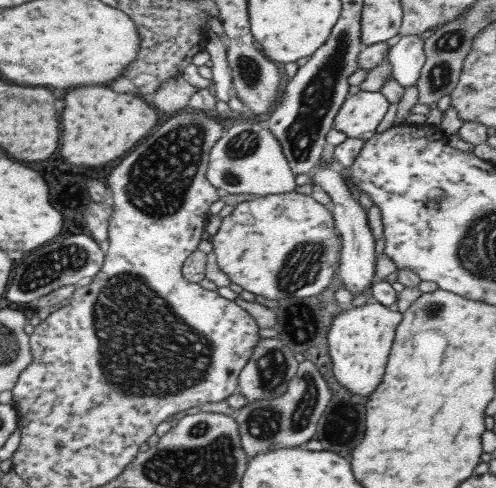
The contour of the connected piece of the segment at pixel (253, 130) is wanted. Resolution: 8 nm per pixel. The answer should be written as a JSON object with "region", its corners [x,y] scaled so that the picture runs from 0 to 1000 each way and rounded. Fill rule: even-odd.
{"region":[[[464,246],[419,314],[415,367],[458,398],[571,398],[595,385],[593,361],[571,322],[563,293],[528,254]]]}

